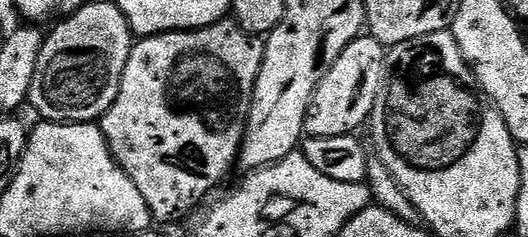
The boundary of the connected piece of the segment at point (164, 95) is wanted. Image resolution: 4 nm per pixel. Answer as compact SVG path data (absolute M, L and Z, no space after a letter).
M228 18L205 28L191 28L188 32L159 32L156 36L146 36L133 43L130 54L126 58L126 70L122 74L118 98L114 98L110 110L104 112L98 123L112 152L112 157L116 160L116 165L130 178L130 182L134 182L134 186L138 186L138 194L146 198L146 206L150 210L153 221L174 219L179 212L186 211L195 200L200 200L207 192L214 191L227 178L232 164L234 168L240 154L240 141L244 138L244 126L248 118L252 88L256 84L263 57L264 40Z

